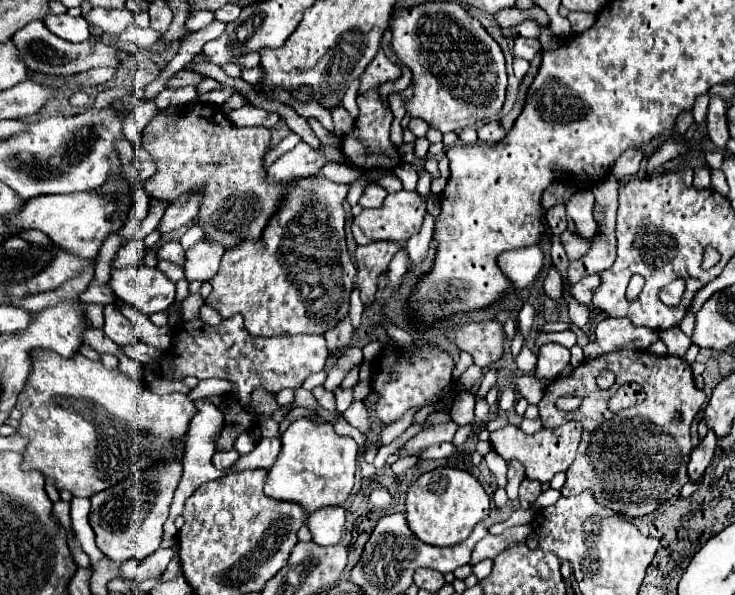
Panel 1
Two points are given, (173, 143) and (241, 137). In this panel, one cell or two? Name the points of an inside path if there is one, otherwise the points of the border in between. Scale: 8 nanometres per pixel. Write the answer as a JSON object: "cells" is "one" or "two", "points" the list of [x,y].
{"cells":"one","points":[[172,152],[204,155],[224,139],[235,143]]}

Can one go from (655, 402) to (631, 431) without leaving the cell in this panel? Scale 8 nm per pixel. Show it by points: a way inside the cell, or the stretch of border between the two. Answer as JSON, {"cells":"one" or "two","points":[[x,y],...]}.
{"cells":"one","points":[[646,421]]}

